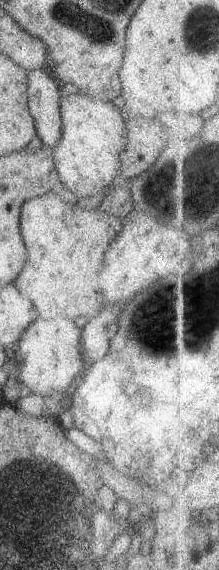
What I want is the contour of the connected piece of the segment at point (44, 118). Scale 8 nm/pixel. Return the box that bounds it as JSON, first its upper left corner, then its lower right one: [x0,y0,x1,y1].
[27,70,61,149]

